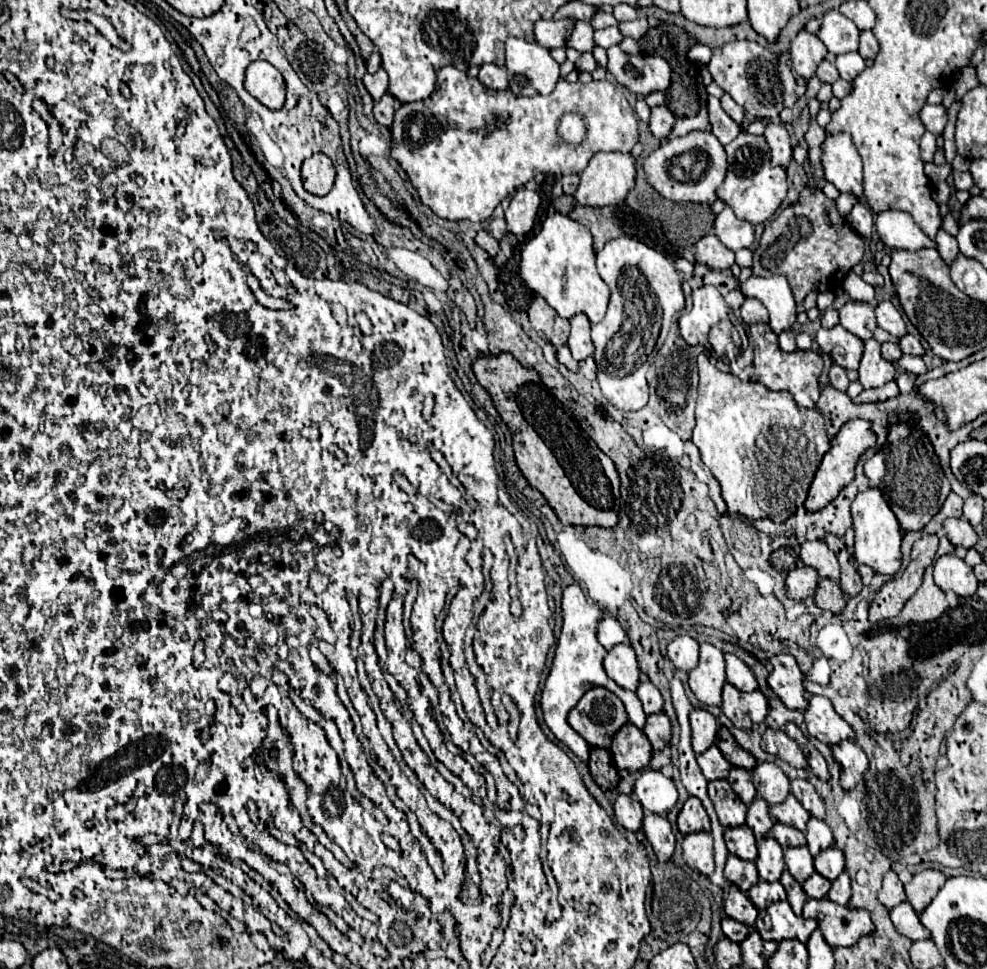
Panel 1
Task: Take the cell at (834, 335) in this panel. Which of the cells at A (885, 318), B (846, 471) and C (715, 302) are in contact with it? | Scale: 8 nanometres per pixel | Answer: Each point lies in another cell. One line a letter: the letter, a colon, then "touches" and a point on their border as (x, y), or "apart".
A: apart
B: apart
C: apart

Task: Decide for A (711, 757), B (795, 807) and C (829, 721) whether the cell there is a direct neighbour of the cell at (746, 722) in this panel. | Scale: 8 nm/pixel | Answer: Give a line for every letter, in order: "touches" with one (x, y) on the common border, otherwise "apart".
A: apart
B: apart
C: apart

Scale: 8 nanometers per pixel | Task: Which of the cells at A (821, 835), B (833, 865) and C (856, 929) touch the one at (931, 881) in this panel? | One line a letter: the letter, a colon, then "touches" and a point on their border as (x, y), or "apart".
A: apart
B: apart
C: apart

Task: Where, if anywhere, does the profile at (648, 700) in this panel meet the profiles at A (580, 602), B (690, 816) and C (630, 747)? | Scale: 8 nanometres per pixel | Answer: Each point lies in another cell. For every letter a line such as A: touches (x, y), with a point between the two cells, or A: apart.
A: touches (641, 704)
B: apart
C: apart

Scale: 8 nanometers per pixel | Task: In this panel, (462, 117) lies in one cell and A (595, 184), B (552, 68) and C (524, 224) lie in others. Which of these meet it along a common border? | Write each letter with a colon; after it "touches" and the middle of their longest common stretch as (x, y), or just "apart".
A: touches (604, 152)
B: touches (534, 95)
C: touches (515, 191)

